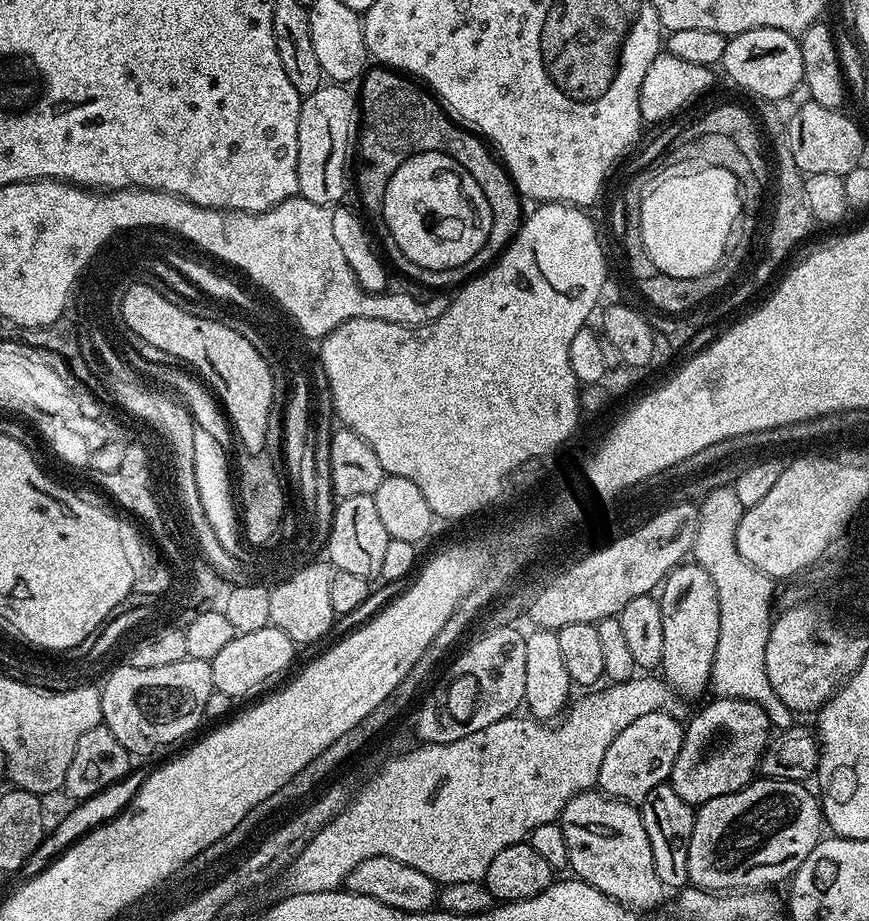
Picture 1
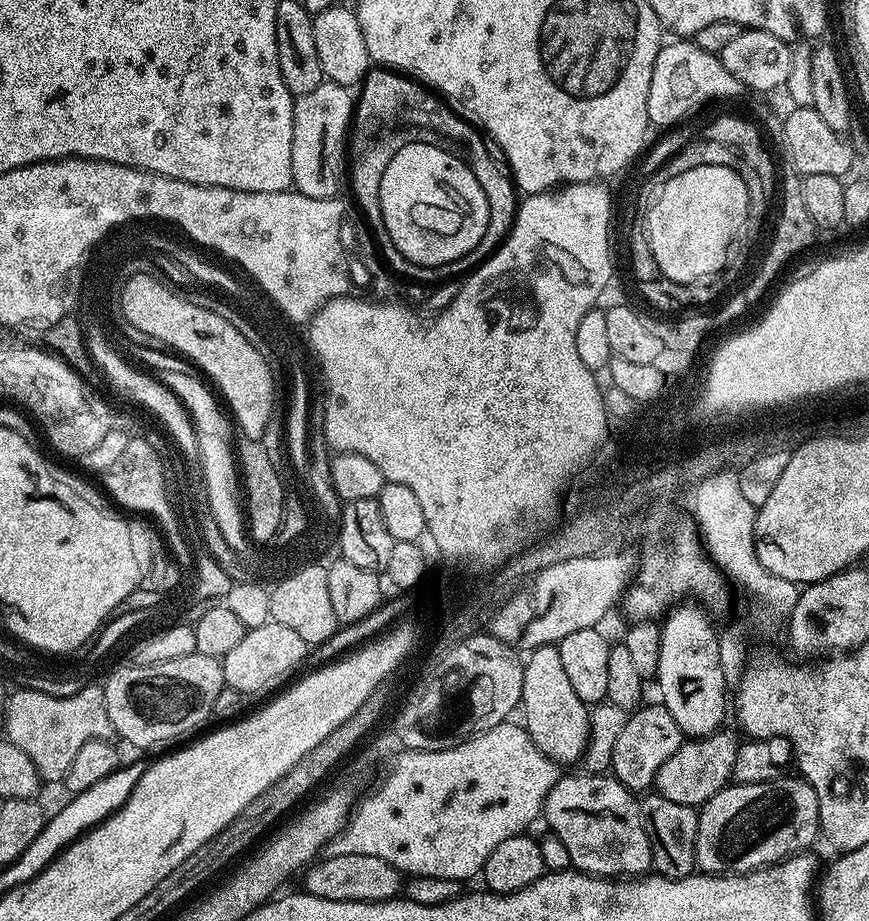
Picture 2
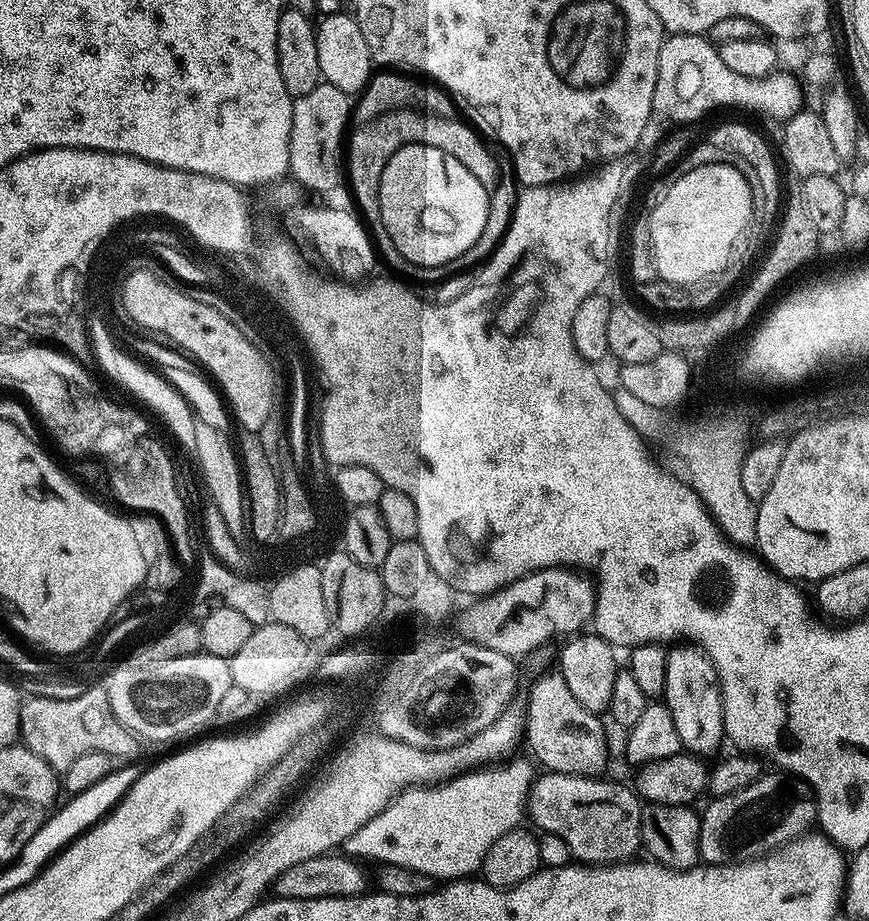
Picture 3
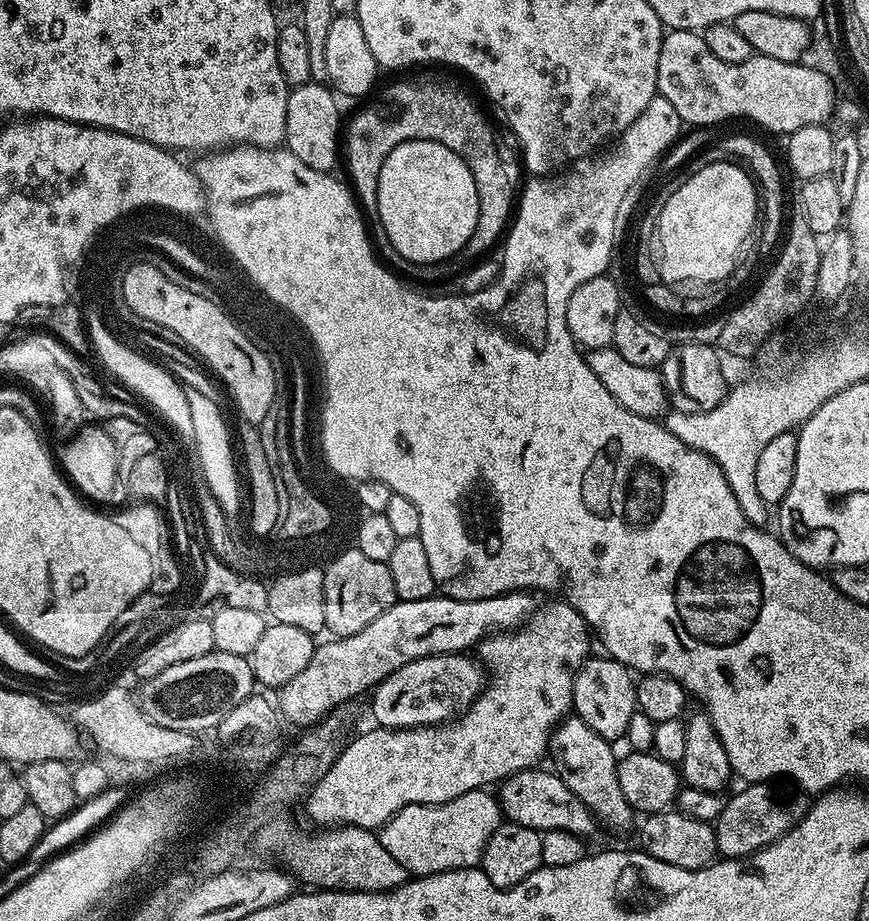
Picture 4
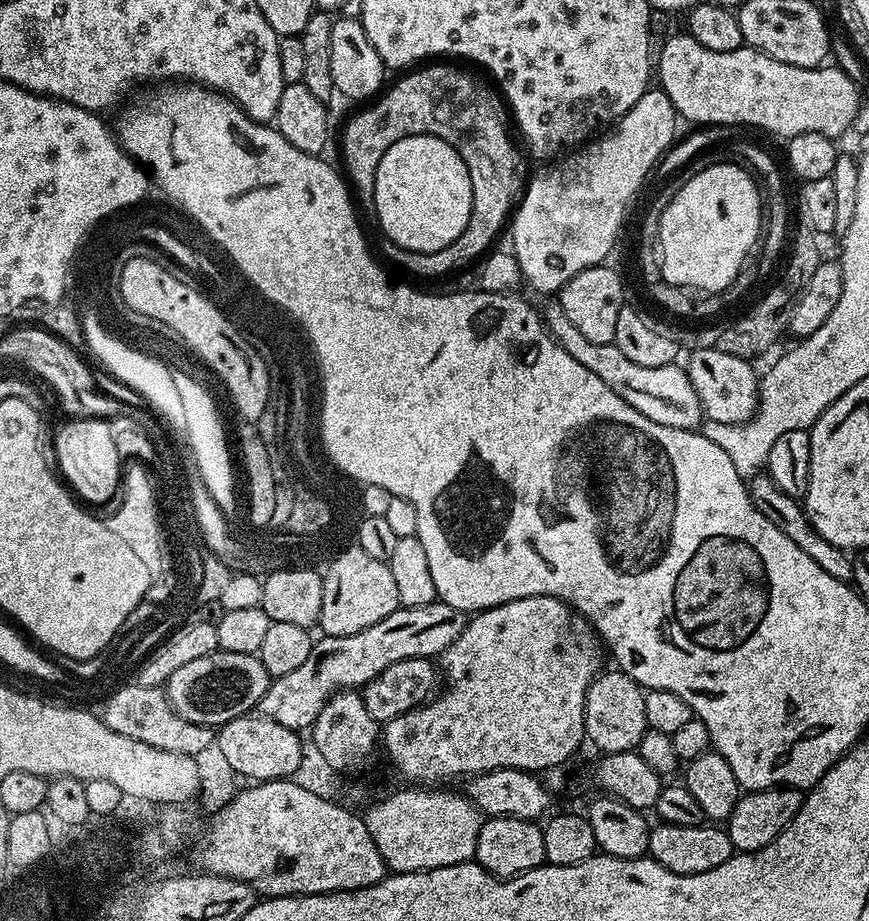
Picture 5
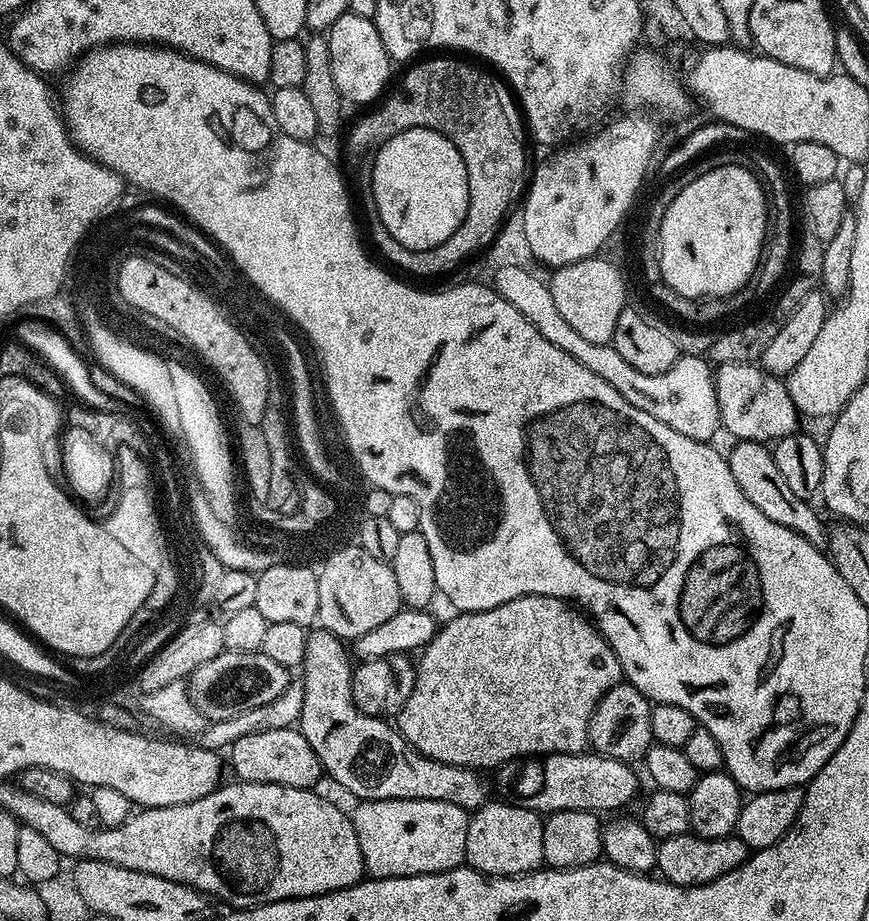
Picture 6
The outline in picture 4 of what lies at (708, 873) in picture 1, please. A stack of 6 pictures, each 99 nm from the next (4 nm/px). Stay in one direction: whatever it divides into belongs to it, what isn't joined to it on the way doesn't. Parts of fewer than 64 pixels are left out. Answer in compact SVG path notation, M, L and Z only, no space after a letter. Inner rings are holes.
M752 782L737 796L729 795L725 809L714 821L716 850L724 858L743 858L774 843L808 813L809 793L799 786L779 788L776 782Z

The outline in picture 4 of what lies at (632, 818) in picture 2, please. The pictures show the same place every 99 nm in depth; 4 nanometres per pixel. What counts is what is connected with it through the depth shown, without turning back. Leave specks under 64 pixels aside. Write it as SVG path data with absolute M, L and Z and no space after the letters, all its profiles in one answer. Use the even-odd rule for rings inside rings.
M540 766L527 768L503 780L498 788L501 813L511 823L533 828L541 834L550 830L566 830L575 836L591 837L591 832L598 828L598 821L591 810L584 805L582 798L578 798L578 794L574 794L574 790L570 790L570 786L566 786L566 782L560 780L555 771L543 772L542 769Z

